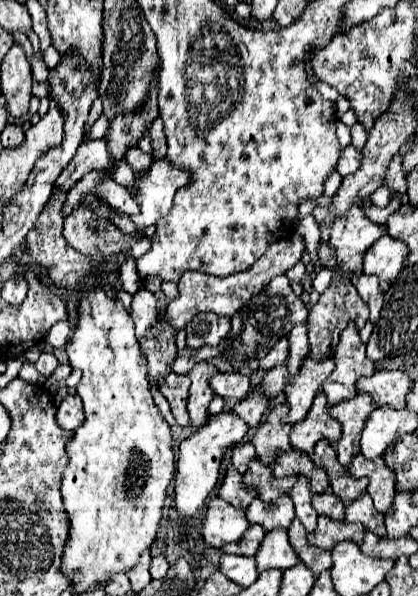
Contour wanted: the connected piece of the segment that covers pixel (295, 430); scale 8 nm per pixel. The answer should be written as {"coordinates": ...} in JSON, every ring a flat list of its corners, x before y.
{"coordinates":[[320,391,314,397,312,409,308,411,306,419,292,427,292,431,290,431,290,445,294,449,310,455,316,441,328,439,332,445,336,445,340,433,342,433,342,427,338,425,338,421,334,421,330,417,328,405,326,405,326,395]]}

